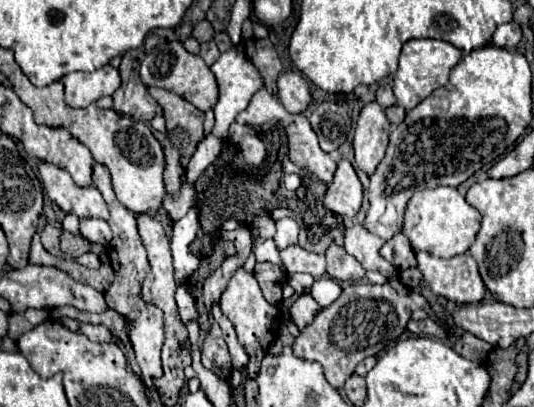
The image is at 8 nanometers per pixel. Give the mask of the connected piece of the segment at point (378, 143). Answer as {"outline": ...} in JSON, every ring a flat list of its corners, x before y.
{"outline":[[369,102,359,114,353,138,355,162,367,176,371,176,377,164,383,160,387,144,389,120,385,118,385,110,377,102]]}

